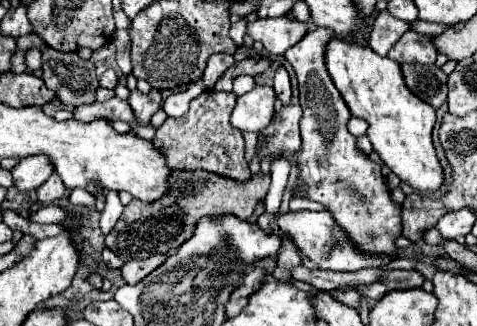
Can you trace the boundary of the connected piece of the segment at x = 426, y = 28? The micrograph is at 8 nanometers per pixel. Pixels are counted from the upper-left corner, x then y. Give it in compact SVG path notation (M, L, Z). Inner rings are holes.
M416 20L411 24L411 29L427 36L436 36L444 32L448 27L438 23L430 23L422 20Z

